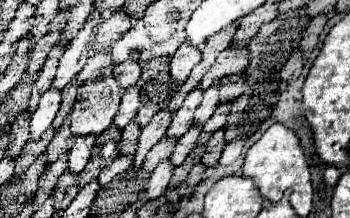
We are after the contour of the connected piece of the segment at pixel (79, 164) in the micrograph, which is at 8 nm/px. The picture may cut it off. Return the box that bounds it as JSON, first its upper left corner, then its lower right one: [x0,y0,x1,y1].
[69,135,95,173]

